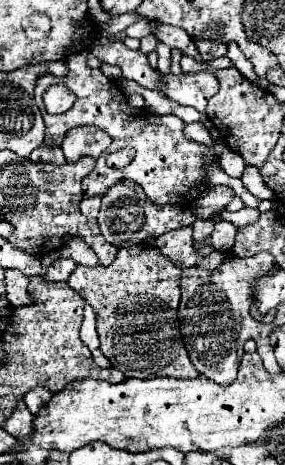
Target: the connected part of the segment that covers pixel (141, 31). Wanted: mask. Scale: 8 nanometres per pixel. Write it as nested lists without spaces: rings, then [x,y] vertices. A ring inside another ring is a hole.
[[[138,21],[138,23],[134,23],[134,25],[130,25],[130,27],[126,29],[126,35],[128,35],[128,37],[136,37],[136,39],[146,37],[148,33],[150,33],[150,25],[148,25],[146,21]]]

